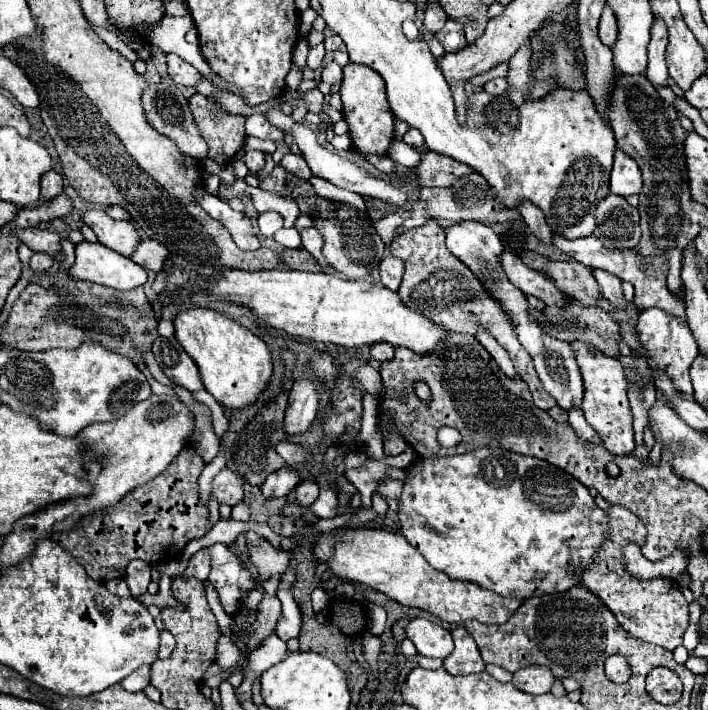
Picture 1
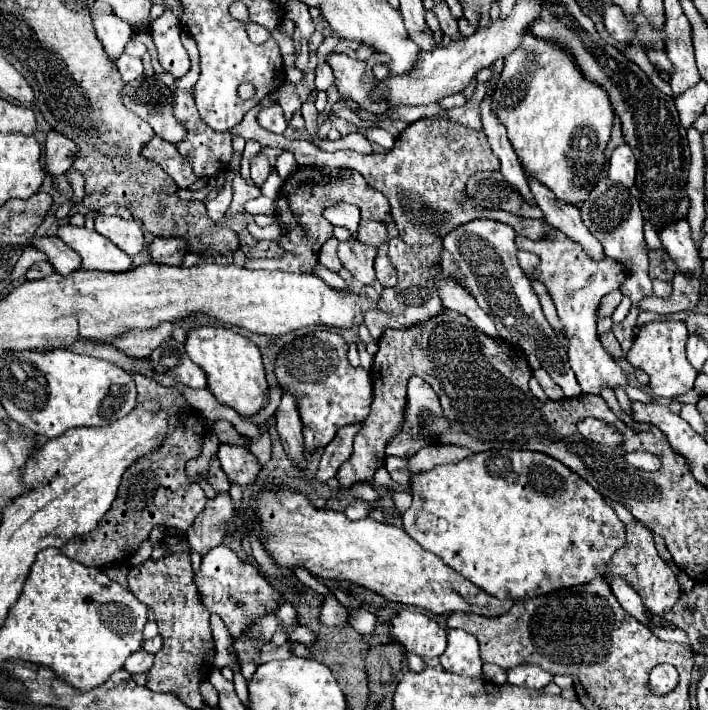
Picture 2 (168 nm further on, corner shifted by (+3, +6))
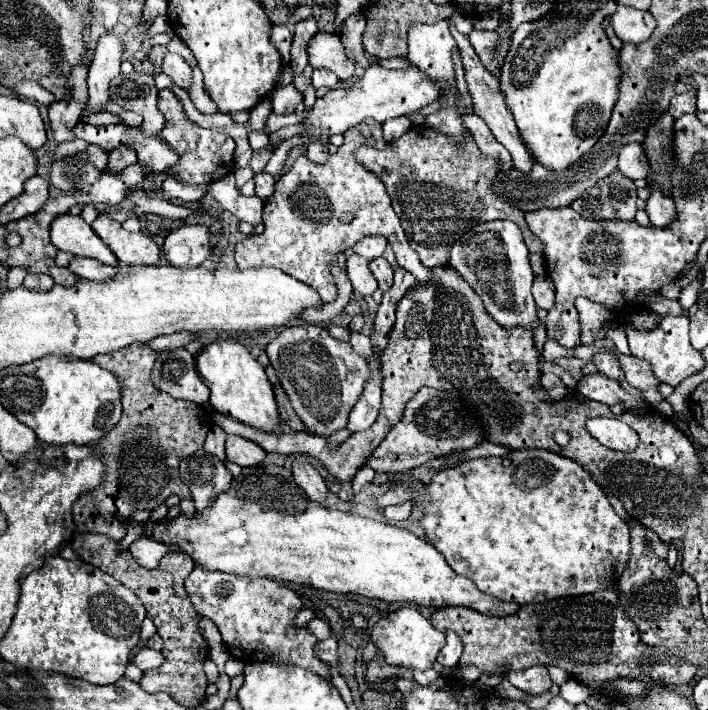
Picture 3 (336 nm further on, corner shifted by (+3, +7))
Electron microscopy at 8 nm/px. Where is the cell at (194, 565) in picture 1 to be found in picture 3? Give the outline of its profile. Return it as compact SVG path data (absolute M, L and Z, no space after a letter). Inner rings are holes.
M196 451L180 461L180 477L188 485L196 511L212 505L218 493L228 491L232 473L226 465L206 451Z

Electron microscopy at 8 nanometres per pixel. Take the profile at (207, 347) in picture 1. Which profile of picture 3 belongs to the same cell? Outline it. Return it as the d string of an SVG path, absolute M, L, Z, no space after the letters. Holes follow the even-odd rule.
M230 339L214 341L206 345L200 355L196 355L196 367L210 389L210 403L218 413L266 433L280 433L282 421L274 401L272 385L264 373L264 367L244 345Z

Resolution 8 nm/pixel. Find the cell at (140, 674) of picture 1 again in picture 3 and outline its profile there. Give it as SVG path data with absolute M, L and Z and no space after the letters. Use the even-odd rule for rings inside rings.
M142 649L136 659L134 659L134 665L140 667L142 671L148 671L148 669L156 669L164 663L164 655L160 651L154 651L154 649Z

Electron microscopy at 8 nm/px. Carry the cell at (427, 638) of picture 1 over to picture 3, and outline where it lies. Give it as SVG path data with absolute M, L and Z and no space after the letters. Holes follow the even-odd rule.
M404 607L404 609L398 609L398 611L392 611L392 613L384 615L370 629L370 641L382 651L384 661L388 665L426 671L434 665L438 651L444 647L444 633L432 629L430 621L422 613L418 613L416 609Z

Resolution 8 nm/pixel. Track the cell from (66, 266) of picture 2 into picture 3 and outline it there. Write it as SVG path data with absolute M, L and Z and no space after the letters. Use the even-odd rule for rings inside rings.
M76 257L70 263L70 269L76 271L78 277L88 279L88 281L110 281L112 277L116 277L120 273L120 267L104 265L96 259L82 259L82 257Z

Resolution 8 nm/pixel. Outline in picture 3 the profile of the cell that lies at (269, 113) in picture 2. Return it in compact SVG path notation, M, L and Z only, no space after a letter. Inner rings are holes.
M294 83L290 85L278 85L278 89L274 89L274 101L272 101L272 111L278 115L284 113L294 113L296 107L304 101L304 95L294 87Z

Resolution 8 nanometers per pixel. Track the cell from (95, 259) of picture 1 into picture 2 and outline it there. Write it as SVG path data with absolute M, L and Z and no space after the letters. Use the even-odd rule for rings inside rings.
M66 224L58 230L58 238L66 242L76 254L80 254L80 270L128 272L132 268L132 258L96 230L90 232L86 228Z

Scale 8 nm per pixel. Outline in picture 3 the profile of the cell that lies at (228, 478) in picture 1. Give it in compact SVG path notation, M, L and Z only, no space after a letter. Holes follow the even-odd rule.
M228 435L226 439L226 457L228 461L238 463L240 467L252 467L264 461L266 451L260 445L254 445L252 441L238 437L238 435Z

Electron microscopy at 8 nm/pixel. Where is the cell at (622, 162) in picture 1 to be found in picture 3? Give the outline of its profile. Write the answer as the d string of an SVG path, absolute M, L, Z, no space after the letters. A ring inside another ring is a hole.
M630 143L624 145L620 151L620 161L618 161L618 169L630 177L632 181L636 179L646 179L650 169L648 169L648 157L644 151L644 145L640 143Z

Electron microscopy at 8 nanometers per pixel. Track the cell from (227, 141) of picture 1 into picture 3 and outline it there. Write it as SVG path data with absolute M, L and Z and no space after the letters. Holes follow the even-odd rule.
M162 89L158 93L158 109L166 119L166 125L156 137L164 141L170 149L174 149L180 157L180 161L168 169L168 175L174 177L180 183L190 183L190 185L208 185L212 181L218 181L220 177L228 175L234 169L234 149L236 143L232 137L202 129L198 125L188 123L188 117L184 117L184 111L180 111L180 103L176 101L174 93L170 89Z

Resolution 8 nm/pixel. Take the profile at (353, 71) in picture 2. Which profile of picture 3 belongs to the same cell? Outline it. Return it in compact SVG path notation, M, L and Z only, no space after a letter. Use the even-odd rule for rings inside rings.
M316 31L306 47L308 63L314 69L330 69L340 79L350 79L354 75L354 61L346 55L340 35L330 31Z

